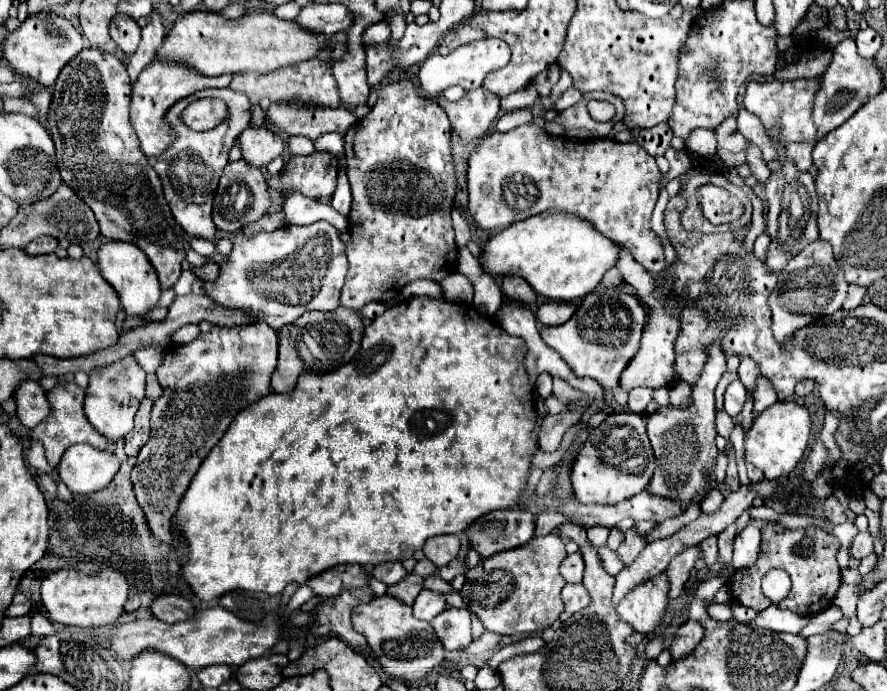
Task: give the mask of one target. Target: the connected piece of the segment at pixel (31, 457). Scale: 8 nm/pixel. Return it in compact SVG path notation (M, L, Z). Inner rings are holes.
M31 441L29 453L27 453L27 461L29 461L29 465L31 465L33 469L37 469L37 471L41 471L41 473L49 475L55 483L59 481L59 471L47 463L45 453L43 453L43 449L41 449L41 443L39 443L39 441Z

